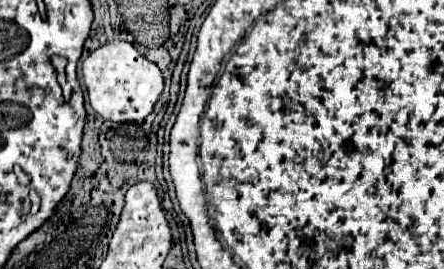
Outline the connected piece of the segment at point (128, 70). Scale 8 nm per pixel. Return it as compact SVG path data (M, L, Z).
M115 40L97 48L83 60L83 80L95 112L107 120L143 122L163 92L163 74L133 43Z

